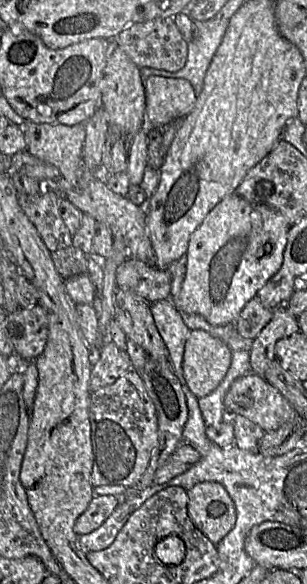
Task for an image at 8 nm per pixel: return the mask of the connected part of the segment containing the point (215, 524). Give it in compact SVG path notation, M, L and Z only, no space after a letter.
M206 481L187 491L187 511L194 525L214 544L218 544L234 527L235 504L218 482Z

